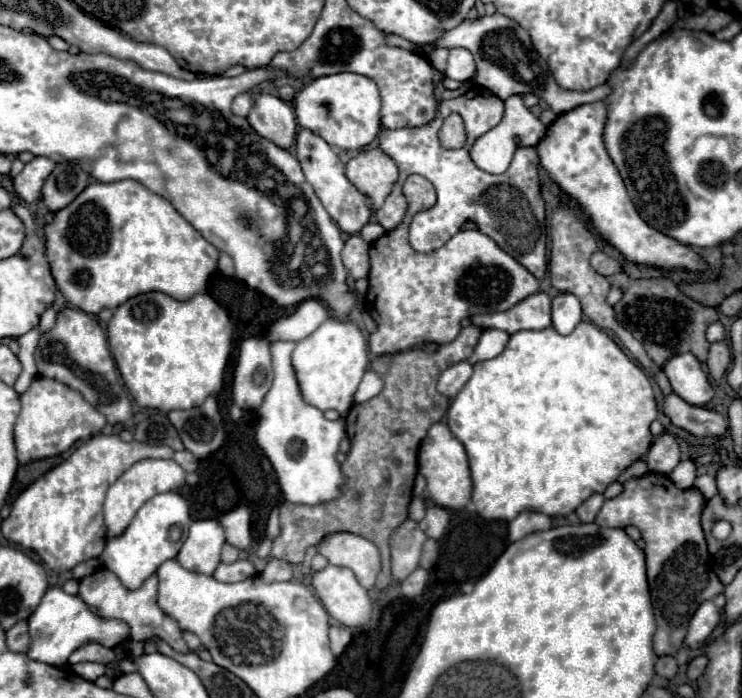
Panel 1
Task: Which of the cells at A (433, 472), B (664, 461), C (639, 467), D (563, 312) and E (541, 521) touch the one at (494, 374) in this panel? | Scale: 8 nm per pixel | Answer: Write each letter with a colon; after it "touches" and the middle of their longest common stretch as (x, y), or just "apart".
A: touches (466, 457)
B: touches (648, 448)
C: touches (627, 467)
D: touches (567, 333)
E: touches (534, 511)

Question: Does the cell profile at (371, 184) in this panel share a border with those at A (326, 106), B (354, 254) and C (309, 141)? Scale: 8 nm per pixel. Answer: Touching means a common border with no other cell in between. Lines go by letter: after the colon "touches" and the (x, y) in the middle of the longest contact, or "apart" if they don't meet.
A: touches (363, 149)
B: apart
C: touches (356, 187)

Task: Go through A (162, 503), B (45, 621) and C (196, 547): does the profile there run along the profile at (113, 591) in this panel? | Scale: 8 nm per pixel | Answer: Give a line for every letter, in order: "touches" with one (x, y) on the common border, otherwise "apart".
A: touches (122, 582)
B: touches (105, 617)
C: apart

